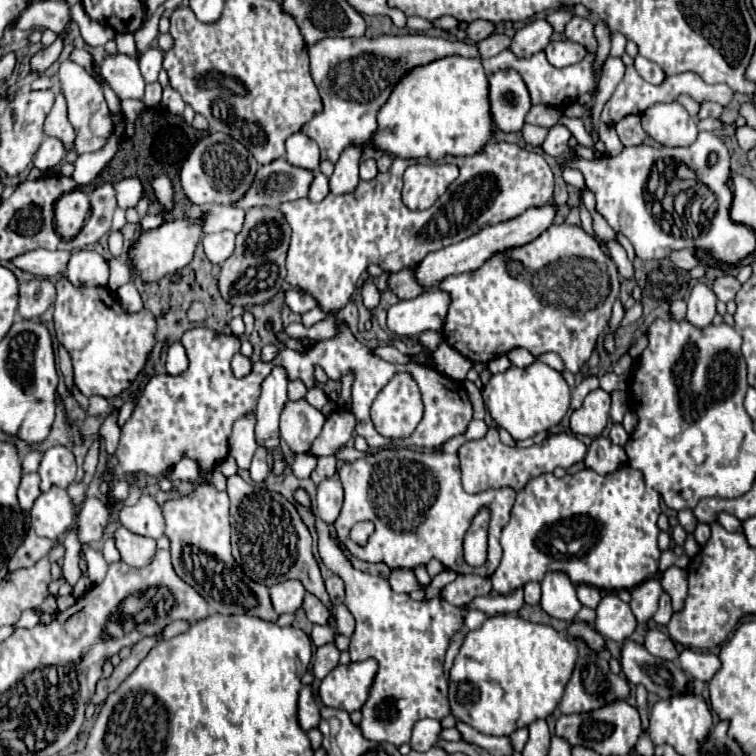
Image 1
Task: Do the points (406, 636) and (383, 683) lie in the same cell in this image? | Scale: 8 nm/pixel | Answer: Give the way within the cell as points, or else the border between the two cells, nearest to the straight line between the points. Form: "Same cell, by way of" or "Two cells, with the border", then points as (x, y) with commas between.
Same cell, by way of (399, 663)

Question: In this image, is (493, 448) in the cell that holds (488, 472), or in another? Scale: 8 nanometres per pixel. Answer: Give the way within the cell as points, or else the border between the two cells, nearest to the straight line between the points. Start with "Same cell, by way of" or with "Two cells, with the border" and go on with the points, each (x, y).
Same cell, by way of (496, 460)

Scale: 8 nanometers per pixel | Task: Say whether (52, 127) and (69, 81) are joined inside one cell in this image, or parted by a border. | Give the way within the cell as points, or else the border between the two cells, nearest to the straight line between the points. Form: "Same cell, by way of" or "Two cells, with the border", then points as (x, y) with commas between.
Two cells, with the border (61, 93), (65, 96), (67, 102), (68, 120), (70, 121), (70, 124), (72, 124), (74, 130), (76, 131), (75, 151)

